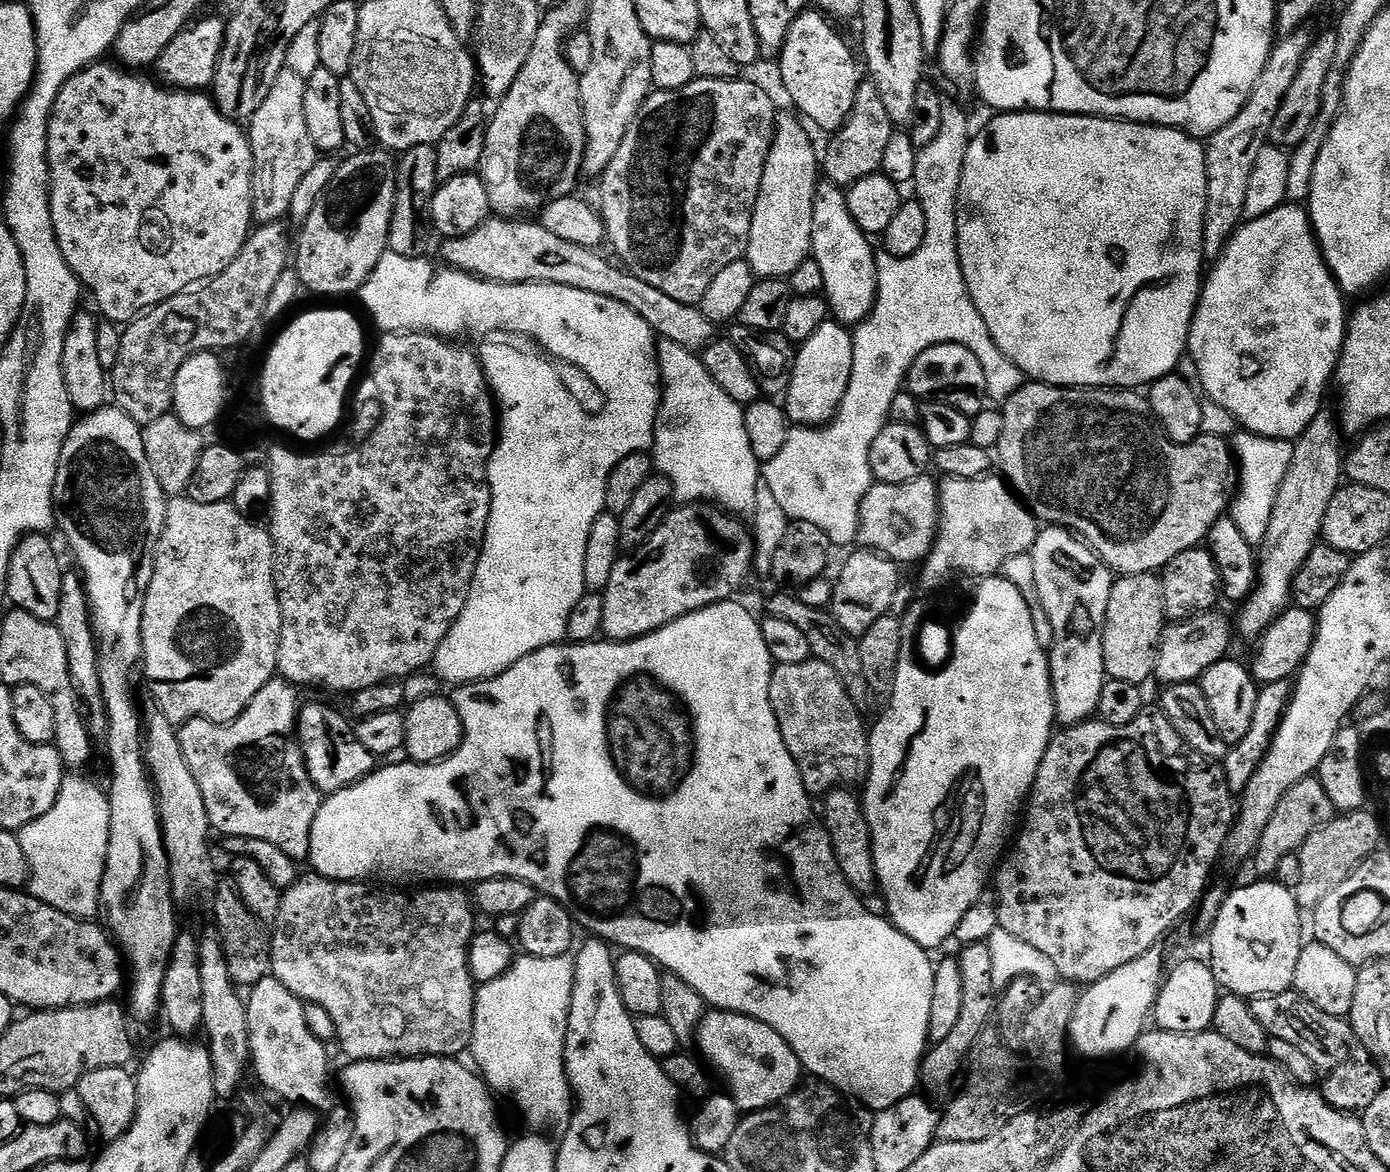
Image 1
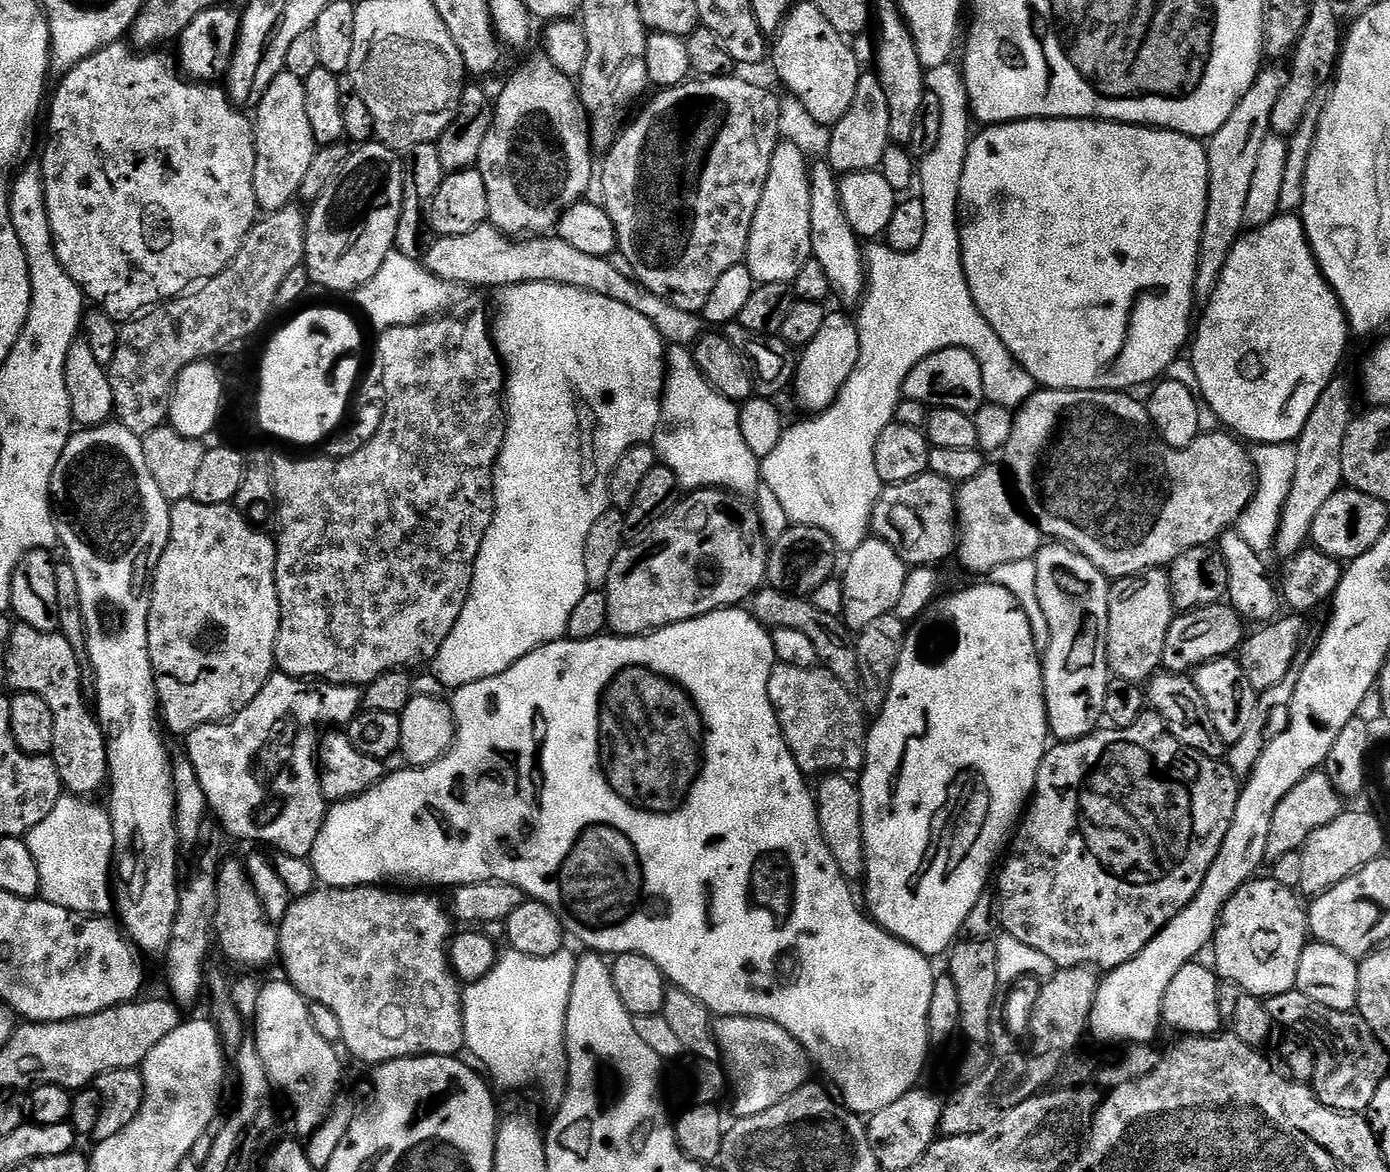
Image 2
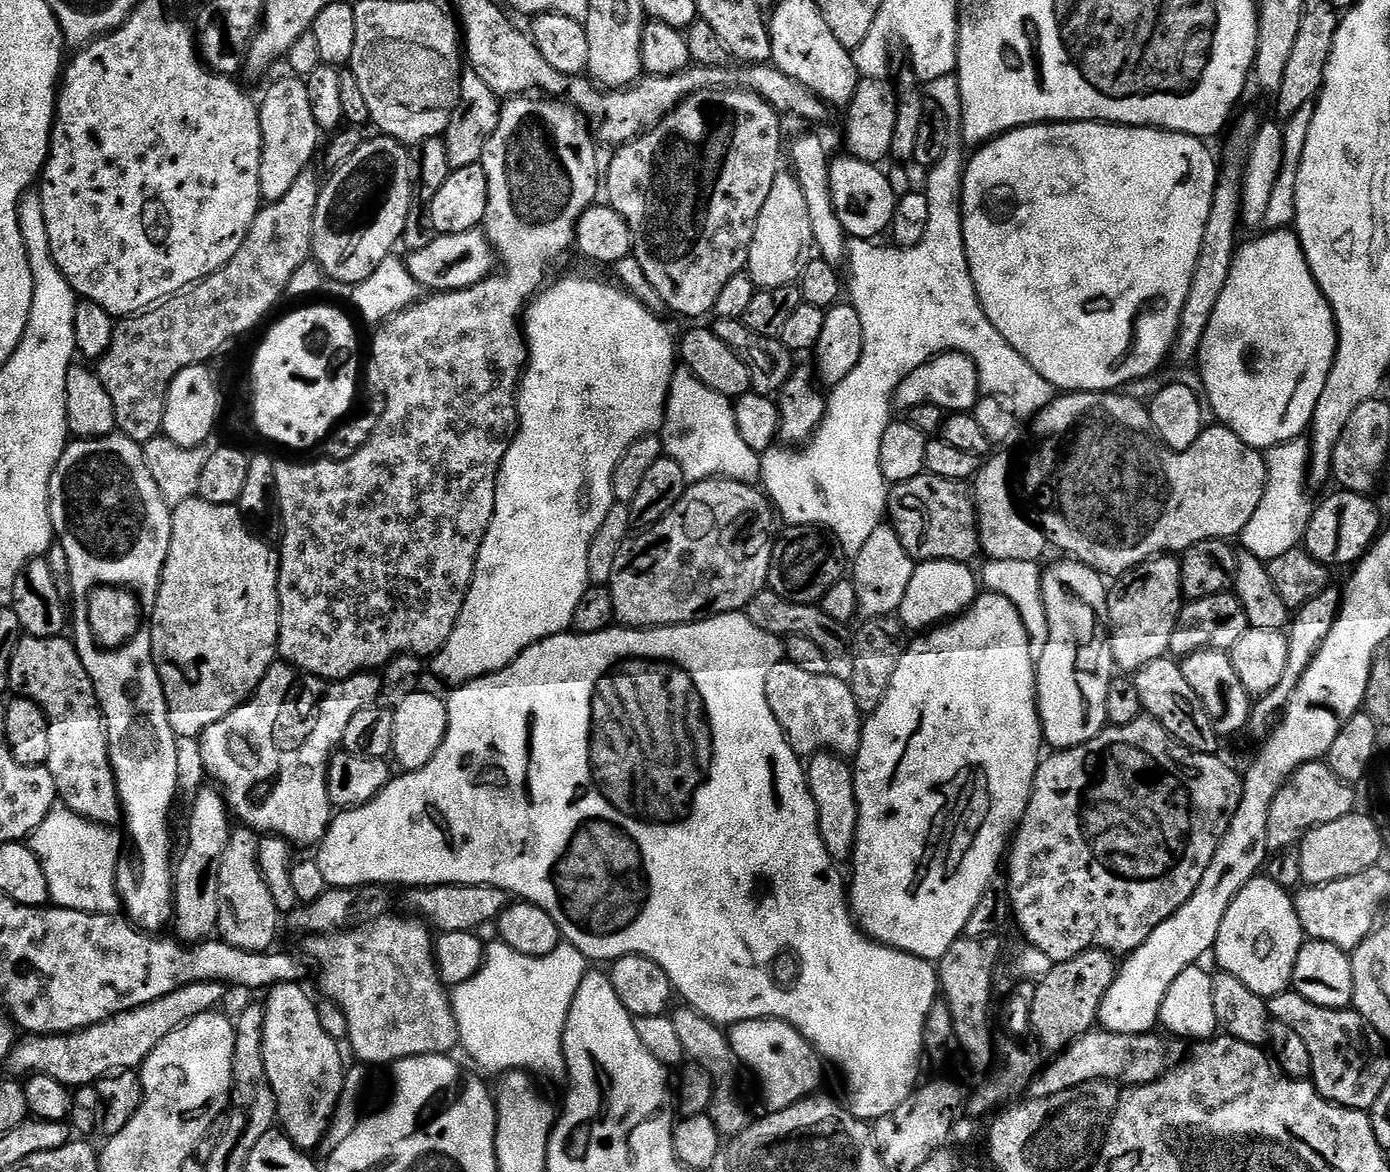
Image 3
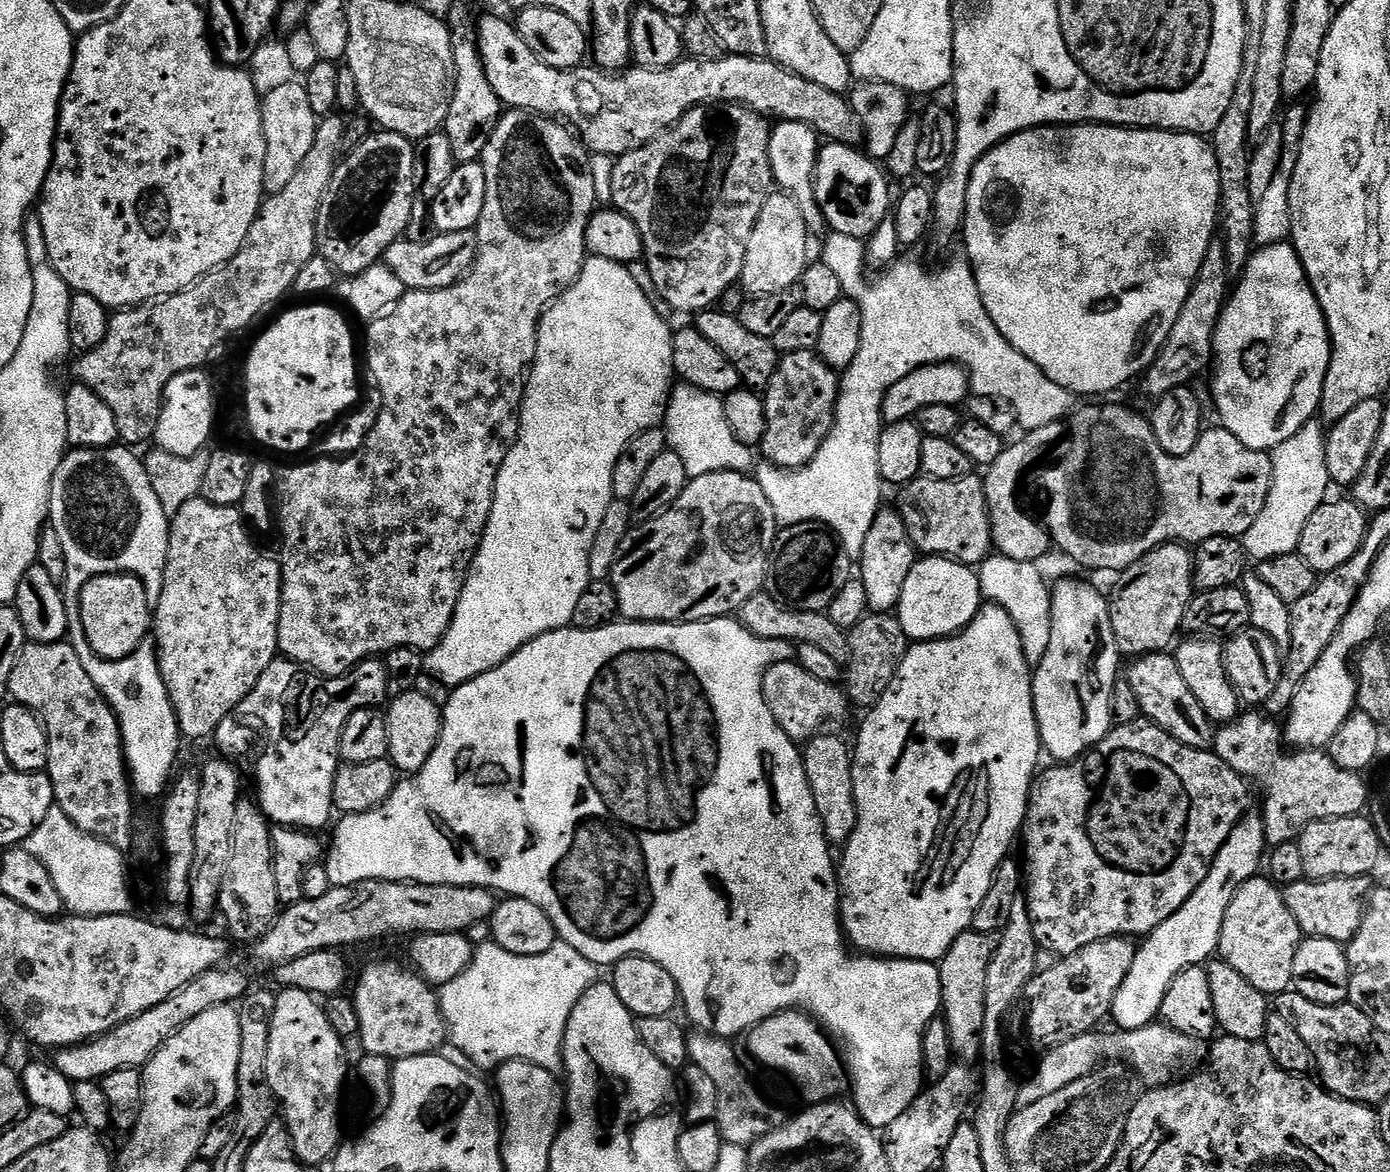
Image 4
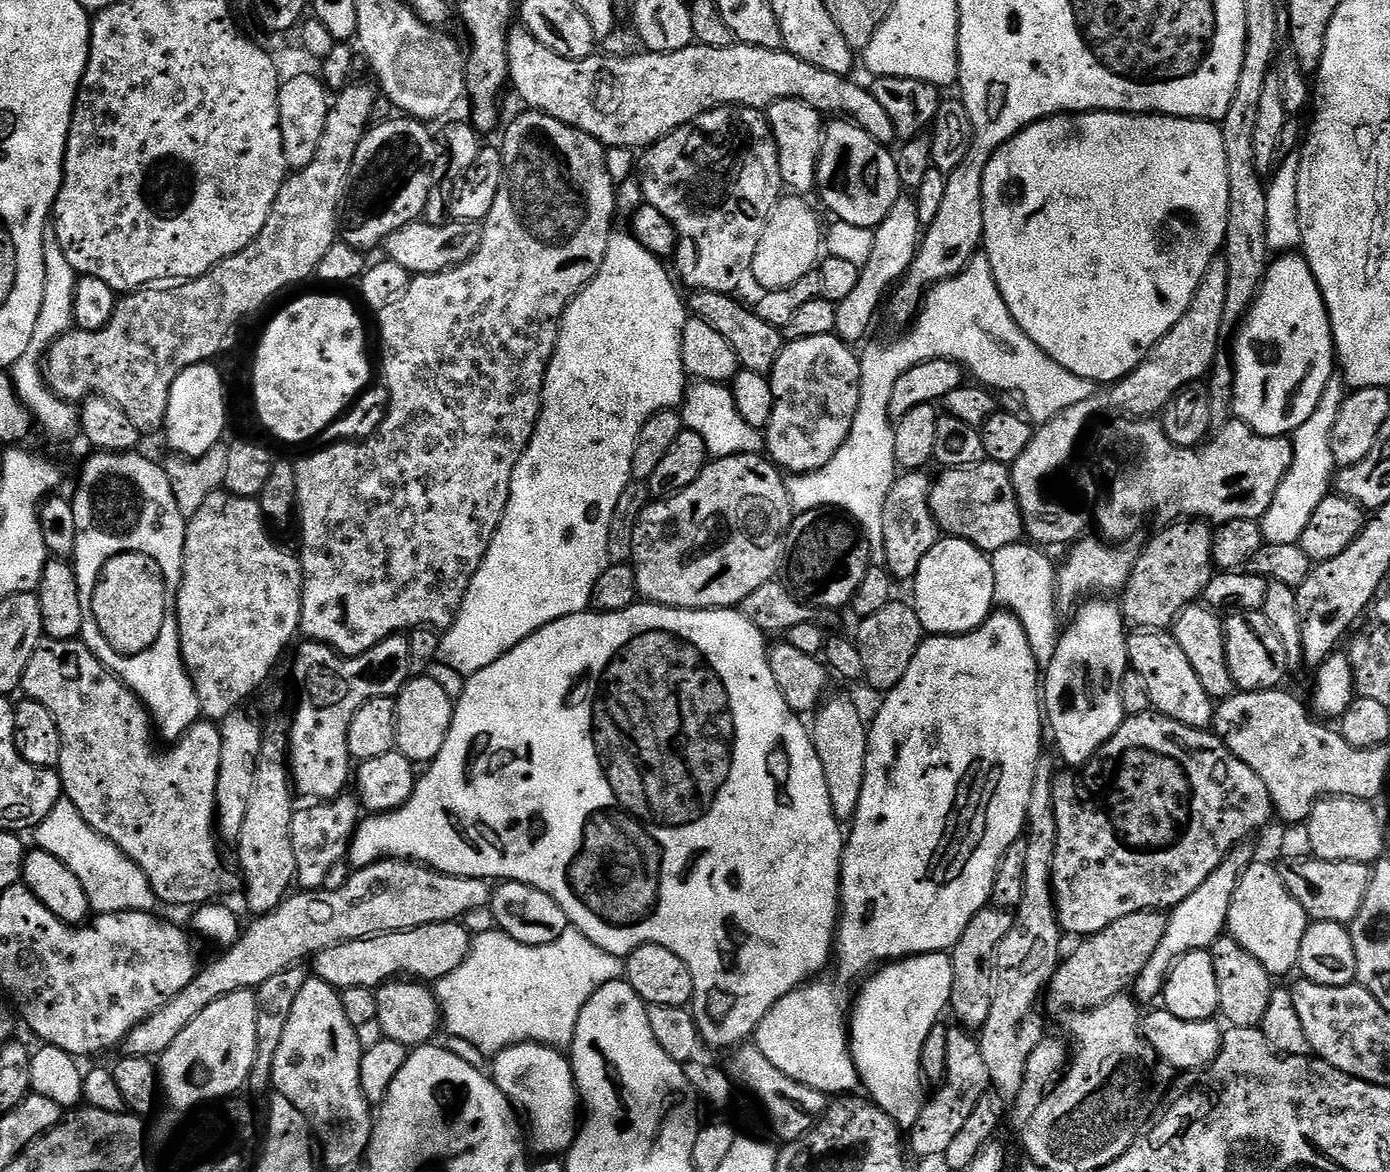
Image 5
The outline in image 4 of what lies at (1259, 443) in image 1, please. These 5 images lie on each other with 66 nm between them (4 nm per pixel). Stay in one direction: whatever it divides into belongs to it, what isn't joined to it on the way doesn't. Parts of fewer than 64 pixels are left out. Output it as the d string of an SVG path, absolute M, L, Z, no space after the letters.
M1316 422L1304 425L1298 434L1286 438L1276 448L1271 449L1272 485L1266 498L1266 506L1258 514L1254 526L1244 533L1242 543L1245 553L1253 561L1269 560L1275 556L1291 556L1300 547L1302 530L1310 522L1310 514L1325 503L1324 496L1330 489L1328 467L1326 466L1325 429L1320 429Z

